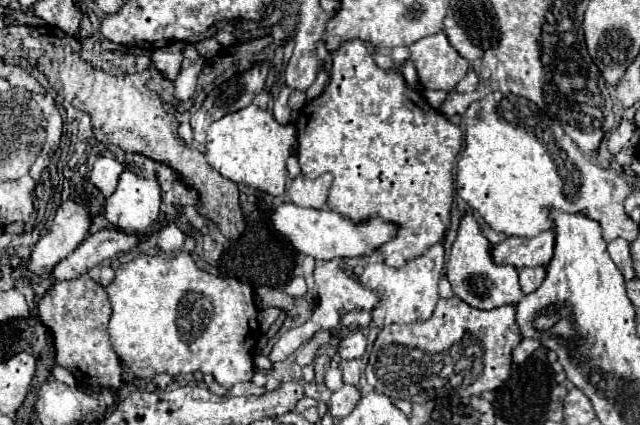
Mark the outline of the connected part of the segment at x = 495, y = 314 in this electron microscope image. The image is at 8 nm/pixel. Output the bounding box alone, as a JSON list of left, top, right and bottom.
[366,296,522,402]

